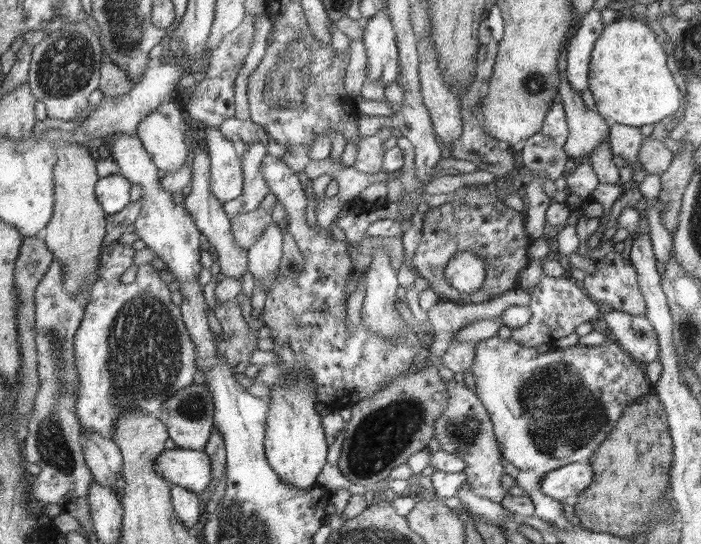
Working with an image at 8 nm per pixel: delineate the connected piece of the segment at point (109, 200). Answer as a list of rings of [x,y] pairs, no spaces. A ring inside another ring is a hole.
[[[120,173],[100,177],[96,193],[107,215],[120,213],[130,202],[130,181]]]

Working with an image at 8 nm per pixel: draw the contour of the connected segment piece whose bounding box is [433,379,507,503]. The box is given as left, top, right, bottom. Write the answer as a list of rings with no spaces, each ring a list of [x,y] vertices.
[[[451,379],[446,386],[448,387],[449,404],[446,406],[445,413],[437,419],[437,429],[433,437],[438,438],[440,449],[464,460],[466,467],[463,473],[478,496],[500,503],[507,495],[507,490],[501,482],[501,478],[506,473],[506,466],[493,427],[493,420],[477,393],[473,392],[465,382],[461,383]]]

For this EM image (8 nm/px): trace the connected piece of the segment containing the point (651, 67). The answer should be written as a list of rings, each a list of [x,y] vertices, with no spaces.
[[[618,19],[596,39],[589,62],[589,86],[597,111],[608,122],[624,126],[654,125],[680,108],[682,92],[666,66],[666,52],[645,20]]]

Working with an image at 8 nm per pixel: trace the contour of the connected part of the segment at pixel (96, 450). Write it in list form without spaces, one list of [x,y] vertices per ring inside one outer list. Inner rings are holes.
[[[82,429],[83,437],[83,453],[86,464],[93,474],[93,480],[106,488],[114,488],[116,480],[123,475],[122,472],[122,450],[121,447],[113,441],[113,439],[104,438],[99,432],[93,430]]]

